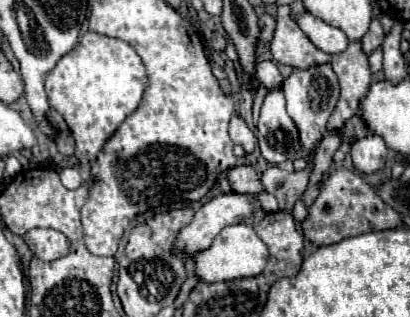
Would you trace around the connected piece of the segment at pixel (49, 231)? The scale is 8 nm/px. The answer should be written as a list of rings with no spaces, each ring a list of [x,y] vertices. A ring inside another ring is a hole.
[[[33,228],[31,232],[23,234],[23,240],[31,248],[31,252],[43,262],[63,258],[71,250],[69,238],[53,228]]]

